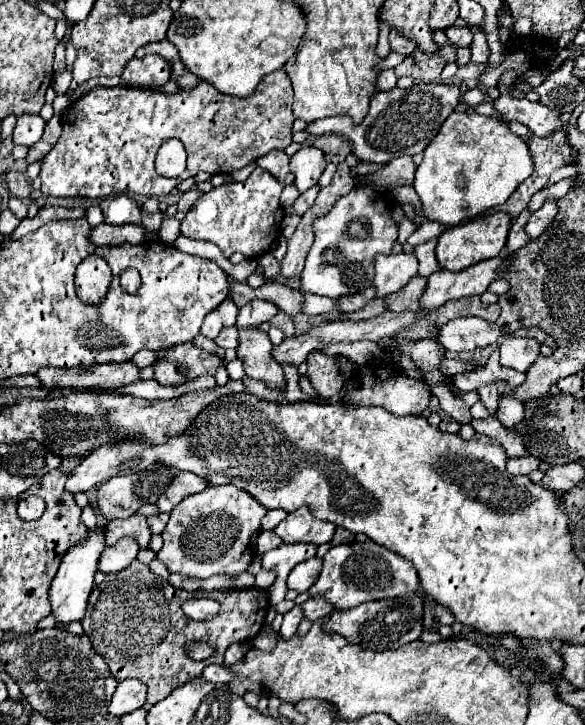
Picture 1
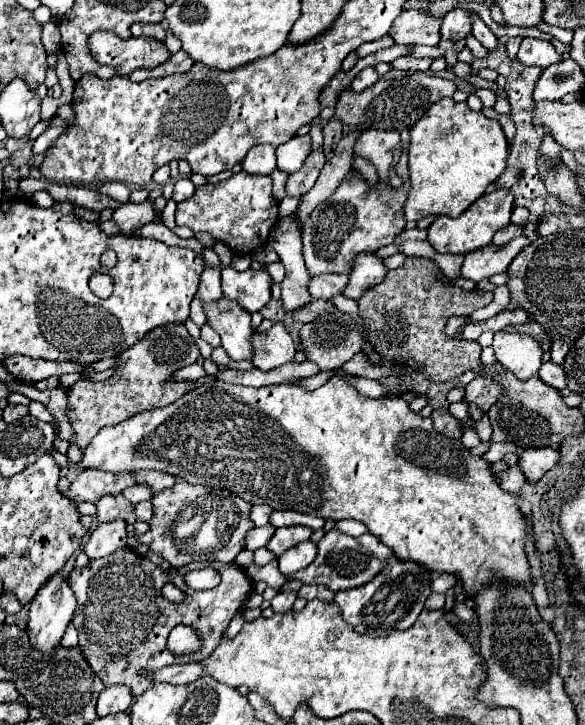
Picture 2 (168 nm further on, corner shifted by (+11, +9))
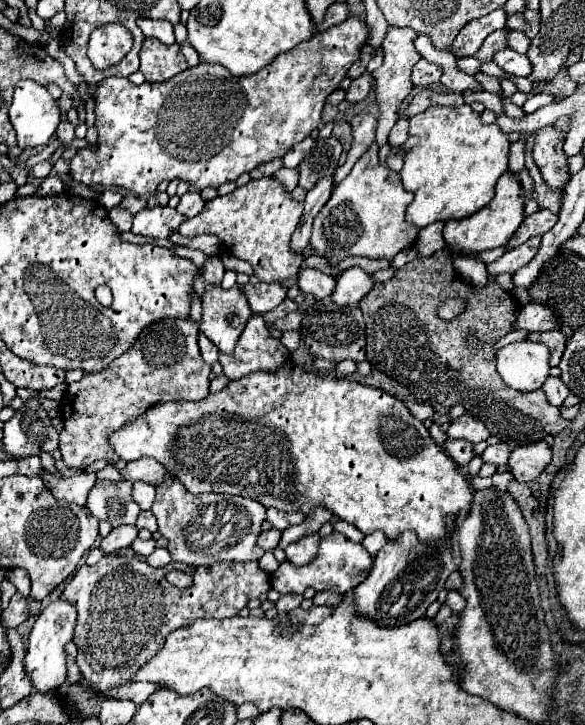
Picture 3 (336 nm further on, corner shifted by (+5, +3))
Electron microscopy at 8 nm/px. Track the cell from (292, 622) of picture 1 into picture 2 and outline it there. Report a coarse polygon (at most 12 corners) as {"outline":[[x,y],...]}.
{"outline":[[278,591],[270,601],[274,613],[290,611],[296,591]]}

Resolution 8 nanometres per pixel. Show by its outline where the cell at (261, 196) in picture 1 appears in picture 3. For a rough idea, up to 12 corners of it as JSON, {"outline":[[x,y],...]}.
{"outline":[[274,177],[206,201],[178,233],[220,237],[260,281],[296,275],[304,205]]}

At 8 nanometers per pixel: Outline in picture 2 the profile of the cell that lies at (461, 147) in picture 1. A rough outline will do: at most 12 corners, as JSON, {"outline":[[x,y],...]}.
{"outline":[[450,97],[410,129],[408,221],[462,215],[508,157]]}

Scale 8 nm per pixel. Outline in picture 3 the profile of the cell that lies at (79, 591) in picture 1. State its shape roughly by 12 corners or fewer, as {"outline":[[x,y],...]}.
{"outline":[[52,601],[36,619],[24,657],[32,685],[66,679],[76,609]]}

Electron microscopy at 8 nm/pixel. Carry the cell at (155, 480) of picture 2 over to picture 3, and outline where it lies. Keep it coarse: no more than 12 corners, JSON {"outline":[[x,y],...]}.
{"outline":[[142,457],[128,463],[124,479],[160,485],[168,477],[166,467]]}

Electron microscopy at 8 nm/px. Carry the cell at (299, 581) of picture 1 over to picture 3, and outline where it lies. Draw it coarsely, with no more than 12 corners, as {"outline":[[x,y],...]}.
{"outline":[[318,535],[302,537],[286,547],[292,565],[302,567],[318,553]]}

